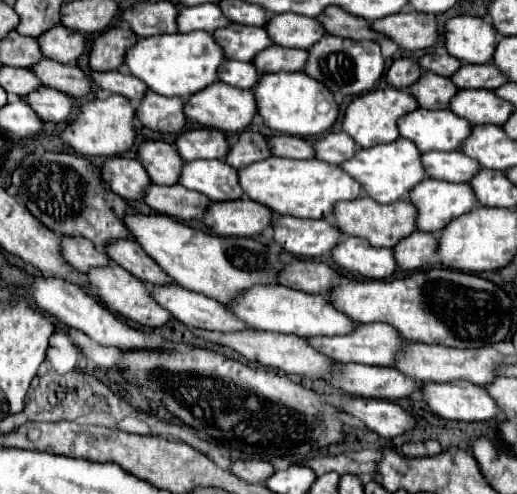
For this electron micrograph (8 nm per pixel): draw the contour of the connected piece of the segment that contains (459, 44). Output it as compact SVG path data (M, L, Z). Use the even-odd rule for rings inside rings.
M456 16L446 22L446 48L464 64L492 62L498 32L490 22L476 16Z

